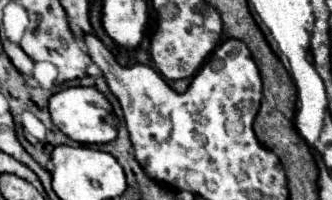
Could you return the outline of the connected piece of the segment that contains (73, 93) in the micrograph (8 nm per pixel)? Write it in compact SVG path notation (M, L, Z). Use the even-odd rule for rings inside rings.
M68 87L58 91L56 95L50 97L50 115L54 119L54 125L72 141L102 145L116 139L118 119L108 99L94 87Z

